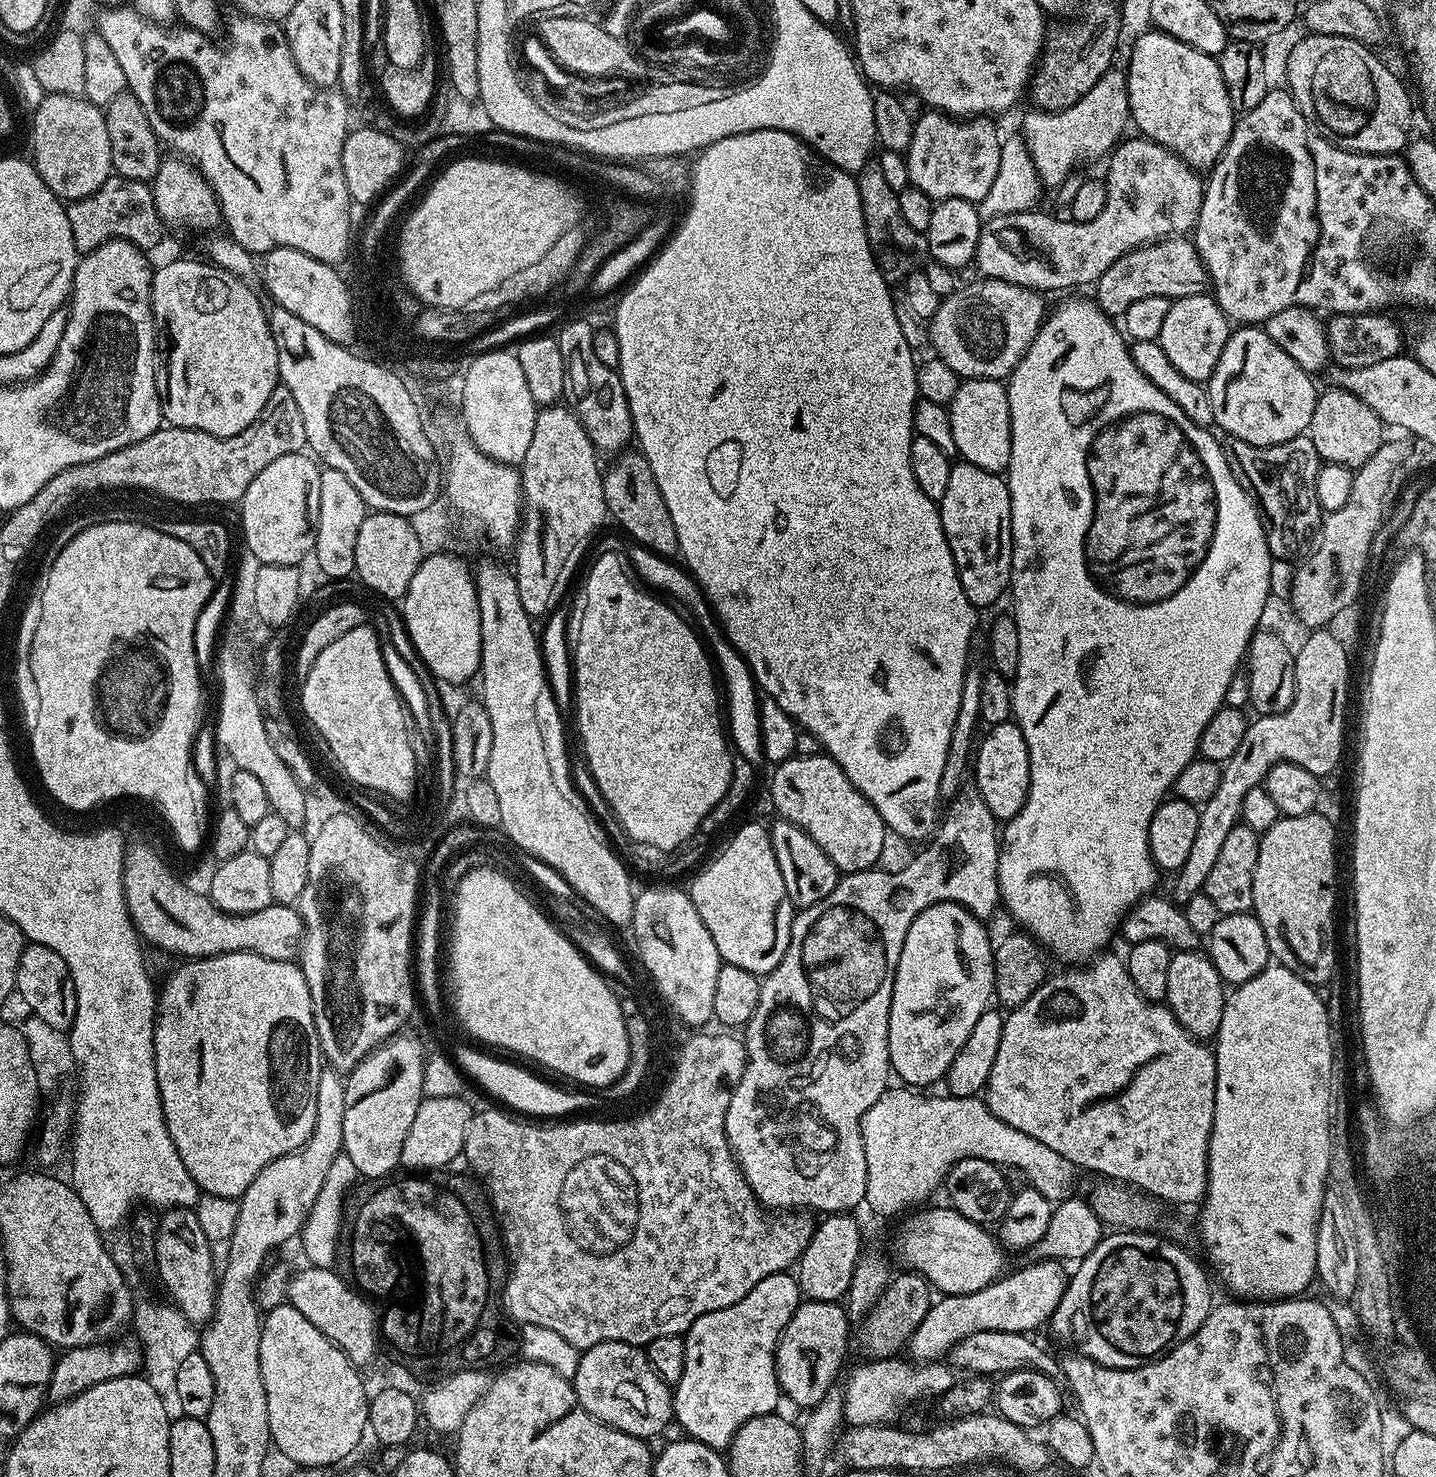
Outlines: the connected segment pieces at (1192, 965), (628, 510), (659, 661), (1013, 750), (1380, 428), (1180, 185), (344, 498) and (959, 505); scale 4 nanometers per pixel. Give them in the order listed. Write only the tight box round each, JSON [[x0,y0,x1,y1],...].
[[1166,951,1226,1038],[604,450,680,558],[570,552,734,853],[974,722,1030,822],[1306,386,1386,470],[974,139,1205,294],[315,467,369,581],[938,463,1012,610]]

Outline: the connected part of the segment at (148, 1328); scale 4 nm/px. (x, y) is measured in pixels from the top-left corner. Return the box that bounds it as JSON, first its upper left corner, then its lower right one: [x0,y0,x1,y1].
[130,1300,199,1421]

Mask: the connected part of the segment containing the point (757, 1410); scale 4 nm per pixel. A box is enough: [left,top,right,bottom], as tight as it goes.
[672,1272,802,1450]

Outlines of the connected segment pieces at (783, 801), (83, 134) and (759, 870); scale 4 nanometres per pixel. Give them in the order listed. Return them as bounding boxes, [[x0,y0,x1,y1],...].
[[770,754,886,874],[32,93,113,201],[690,824,794,978]]

